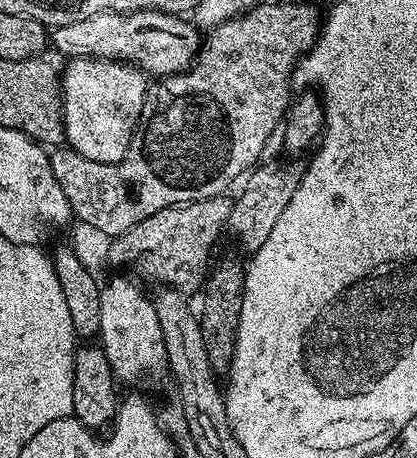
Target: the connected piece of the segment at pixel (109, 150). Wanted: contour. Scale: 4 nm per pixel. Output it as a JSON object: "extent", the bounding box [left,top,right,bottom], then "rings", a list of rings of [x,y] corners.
{"extent":[62,58,150,162],"rings":[[[73,58],[64,67],[62,109],[67,145],[86,162],[120,162],[140,122],[150,82],[144,71],[124,61]]]}

